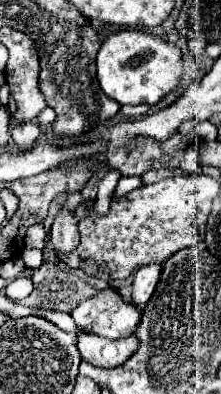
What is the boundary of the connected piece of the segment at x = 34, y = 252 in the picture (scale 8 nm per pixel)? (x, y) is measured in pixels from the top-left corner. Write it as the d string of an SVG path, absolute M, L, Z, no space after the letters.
M24 248L21 253L26 268L38 269L42 265L42 251L40 249Z

